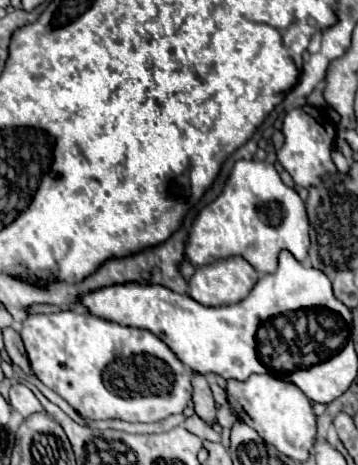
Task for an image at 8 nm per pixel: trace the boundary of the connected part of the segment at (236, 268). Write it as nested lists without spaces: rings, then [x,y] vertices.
[[[241,256],[199,266],[189,280],[189,296],[205,306],[241,302],[259,280],[255,268]]]

